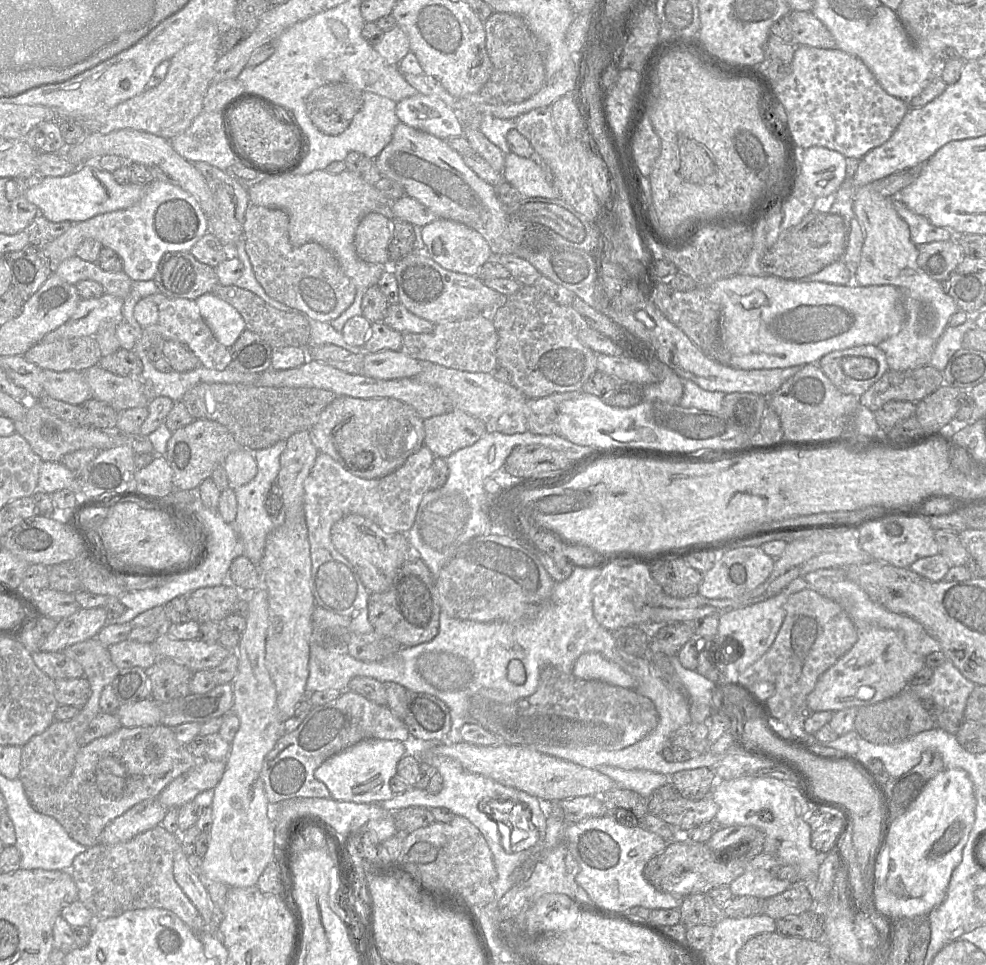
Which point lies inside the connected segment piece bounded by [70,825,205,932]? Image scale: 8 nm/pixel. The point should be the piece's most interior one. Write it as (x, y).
(111, 879)

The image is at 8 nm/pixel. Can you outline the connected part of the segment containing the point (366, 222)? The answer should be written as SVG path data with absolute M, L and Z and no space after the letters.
M377 212L367 214L359 223L354 245L365 262L389 265L388 246L393 234L393 218Z

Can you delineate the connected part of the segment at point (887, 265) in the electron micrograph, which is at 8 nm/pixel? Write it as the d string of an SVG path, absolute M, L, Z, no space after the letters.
M865 185L856 190L853 210L864 232L864 244L853 284L858 286L893 285L903 291L906 319L901 330L882 341L879 348L885 353L890 370L905 371L930 364L934 347L948 326L950 317L959 311L951 296L946 294L940 282L928 276L917 264L918 247L912 242L907 222L900 217L893 200L874 189L874 185Z

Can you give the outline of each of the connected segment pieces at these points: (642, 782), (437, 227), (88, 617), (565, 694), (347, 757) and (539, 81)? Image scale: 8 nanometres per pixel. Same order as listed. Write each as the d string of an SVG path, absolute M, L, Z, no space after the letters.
M601 765L597 770L609 776L616 787L632 790L646 799L656 789L670 782L670 776L647 770L626 770L608 765Z
M438 218L421 229L427 256L446 270L477 276L492 252L484 237L476 230L448 219Z
M104 607L81 608L72 615L57 620L52 632L40 647L43 652L62 652L68 646L95 638L108 622Z
M553 665L543 668L538 689L533 695L512 704L501 704L481 695L473 696L469 701L469 718L496 735L501 744L550 745L606 751L621 750L639 742L652 732L659 722L659 715L653 702L634 689L598 680L580 679L573 674L564 673Z
M367 739L363 740L330 757L314 772L315 778L326 785L331 798L337 801L357 804L390 800L394 793L390 788L390 780L397 775L397 764L407 754L407 744L397 740Z
M493 12L484 22L486 49L492 63L492 74L480 94L505 103L519 103L536 94L546 81L544 60L538 51L538 40L528 28L521 16L506 12Z

